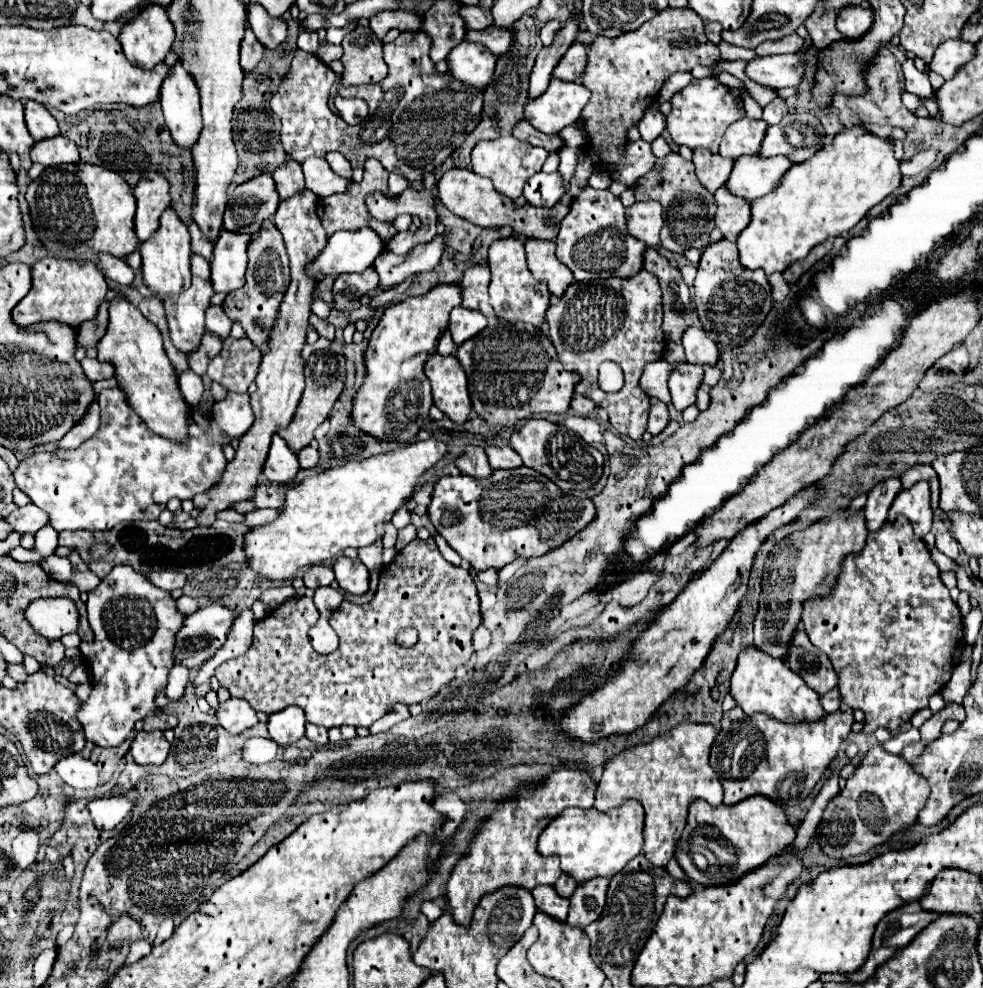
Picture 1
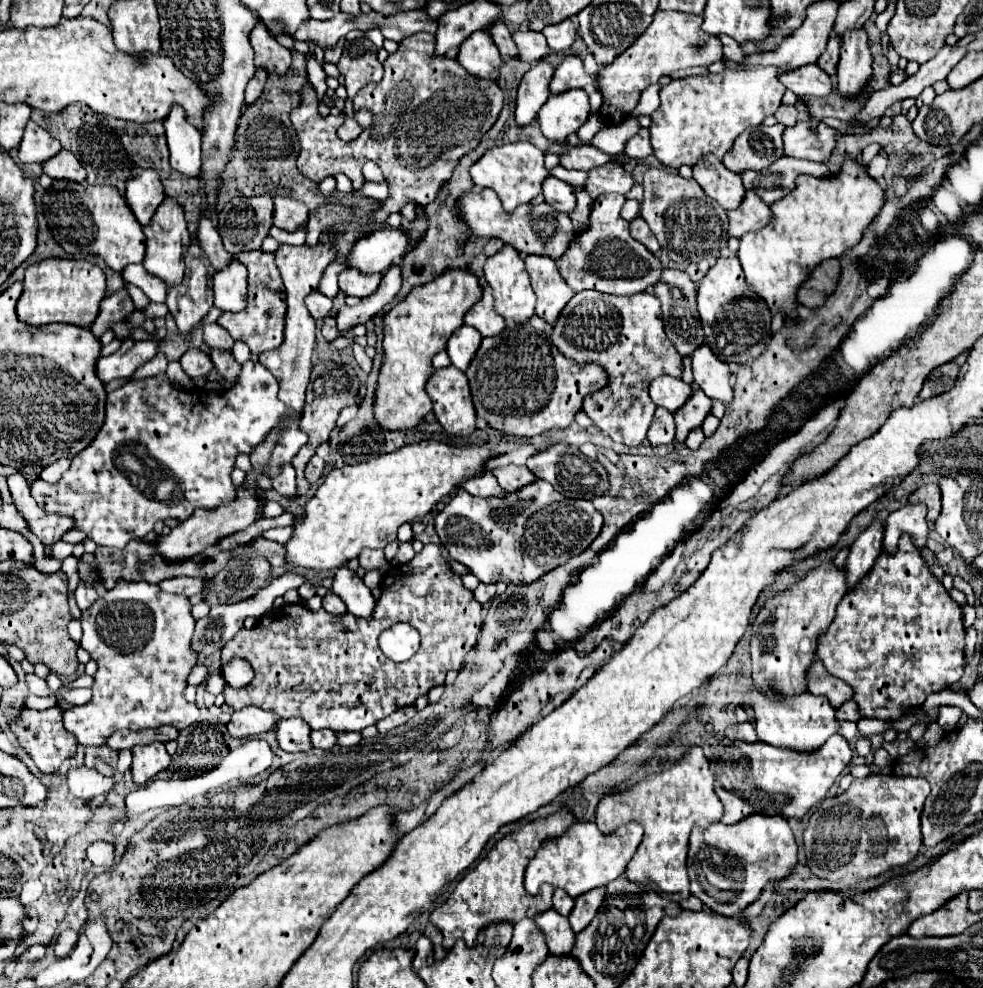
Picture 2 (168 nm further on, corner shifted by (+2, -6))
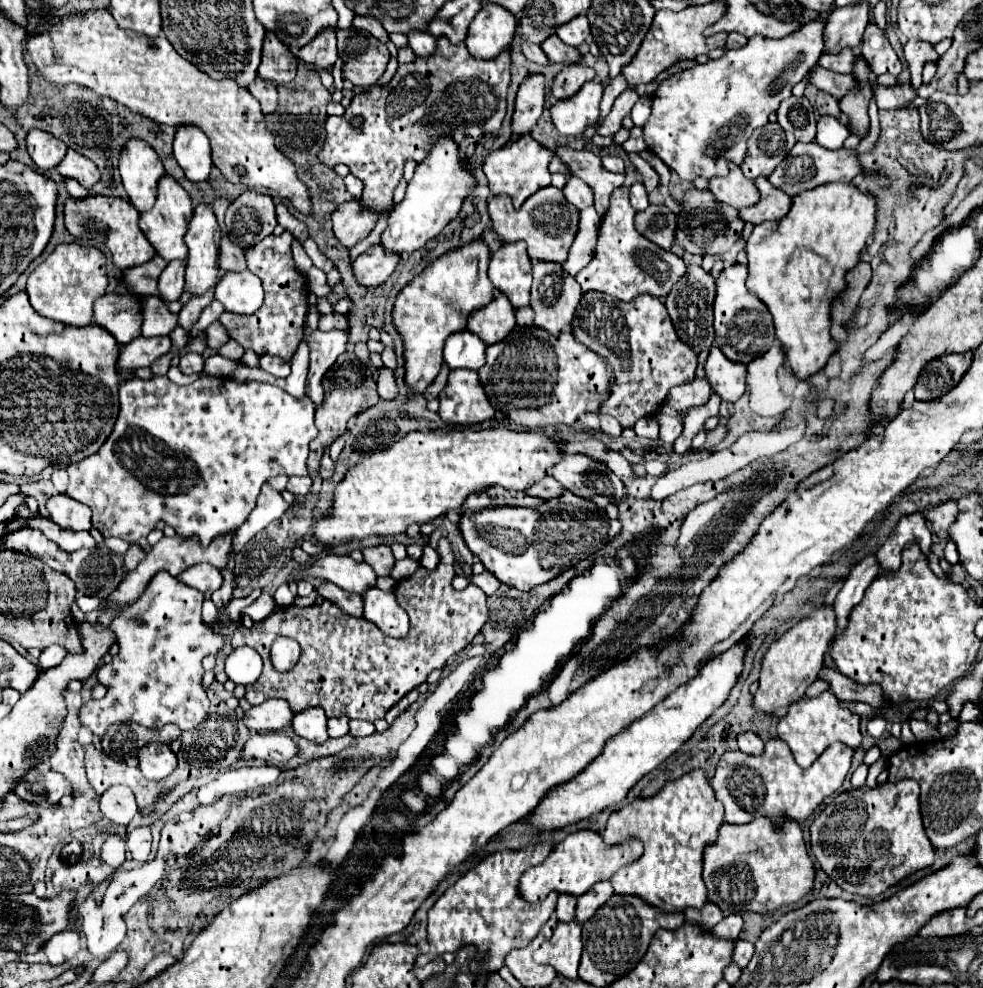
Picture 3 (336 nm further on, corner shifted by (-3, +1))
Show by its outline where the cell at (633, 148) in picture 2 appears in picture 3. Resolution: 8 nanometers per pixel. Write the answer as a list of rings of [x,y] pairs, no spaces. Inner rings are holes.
[[[633,127],[631,129],[631,137],[621,145],[625,153],[641,153],[647,149],[645,141],[643,141],[643,131],[639,127]]]

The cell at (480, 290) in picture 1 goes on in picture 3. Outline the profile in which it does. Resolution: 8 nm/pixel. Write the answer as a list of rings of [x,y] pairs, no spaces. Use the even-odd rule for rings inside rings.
[[[497,289],[493,301],[483,309],[475,309],[475,313],[471,313],[467,323],[467,329],[477,333],[485,341],[485,345],[501,341],[503,337],[509,335],[509,331],[513,331],[513,327],[515,327],[515,309],[507,301],[507,297]]]

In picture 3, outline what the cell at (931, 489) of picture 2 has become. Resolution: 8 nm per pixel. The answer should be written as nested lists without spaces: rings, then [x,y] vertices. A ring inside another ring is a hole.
[[[947,499],[947,501],[941,501],[929,509],[923,511],[925,519],[931,523],[931,529],[933,533],[939,537],[939,539],[947,539],[947,529],[949,525],[955,521],[957,517],[957,503],[953,499]]]

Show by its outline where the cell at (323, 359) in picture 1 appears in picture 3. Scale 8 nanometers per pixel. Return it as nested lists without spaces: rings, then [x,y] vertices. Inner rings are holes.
[[[343,353],[343,357],[339,357],[339,361],[335,361],[335,365],[329,369],[327,377],[323,377],[323,389],[327,393],[327,397],[323,399],[323,405],[319,405],[319,409],[315,409],[315,425],[319,429],[319,435],[311,441],[311,453],[309,453],[309,477],[313,479],[313,487],[315,493],[321,491],[321,477],[319,477],[319,461],[323,457],[323,449],[327,445],[331,445],[341,433],[347,431],[347,421],[351,415],[369,409],[371,405],[375,405],[375,401],[379,401],[377,395],[377,383],[371,375],[371,371],[367,369],[367,365],[363,365],[353,353]]]

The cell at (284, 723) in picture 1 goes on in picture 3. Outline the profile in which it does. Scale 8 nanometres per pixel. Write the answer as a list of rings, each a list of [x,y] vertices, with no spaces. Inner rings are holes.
[[[305,709],[295,713],[291,727],[299,737],[309,739],[313,743],[325,743],[329,739],[327,717],[323,709]]]

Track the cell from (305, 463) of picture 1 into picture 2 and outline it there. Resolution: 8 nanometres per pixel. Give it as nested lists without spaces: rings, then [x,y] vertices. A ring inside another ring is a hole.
[[[314,456],[314,458],[308,462],[308,466],[306,466],[306,478],[308,478],[308,482],[310,482],[310,484],[318,482],[320,476],[322,476],[322,470],[324,470],[324,460],[318,458],[318,456]]]

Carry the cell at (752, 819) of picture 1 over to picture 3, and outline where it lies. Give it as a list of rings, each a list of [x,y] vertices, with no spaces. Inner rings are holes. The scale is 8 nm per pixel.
[[[757,817],[747,825],[729,825],[719,827],[717,841],[707,845],[703,851],[703,881],[707,887],[707,899],[715,903],[725,915],[743,913],[743,911],[773,911],[781,905],[799,901],[813,887],[815,865],[805,849],[803,831],[797,821],[783,819],[783,825],[771,825],[771,817]]]

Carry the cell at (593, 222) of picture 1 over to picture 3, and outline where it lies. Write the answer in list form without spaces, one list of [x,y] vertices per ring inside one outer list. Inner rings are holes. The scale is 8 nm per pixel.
[[[621,185],[619,189],[615,189],[615,193],[611,193],[609,209],[601,219],[593,259],[575,275],[583,291],[601,291],[621,301],[631,301],[641,293],[665,299],[675,281],[683,277],[685,273],[683,259],[671,251],[659,249],[659,245],[639,235],[633,225],[633,217],[635,209],[629,205],[629,189]]]

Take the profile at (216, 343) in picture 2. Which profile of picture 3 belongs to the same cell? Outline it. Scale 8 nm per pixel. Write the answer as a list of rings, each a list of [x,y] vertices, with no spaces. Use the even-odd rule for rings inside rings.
[[[231,339],[231,341],[227,341],[227,345],[221,345],[219,347],[219,355],[221,357],[229,357],[229,359],[241,359],[243,351],[245,349],[235,339]]]

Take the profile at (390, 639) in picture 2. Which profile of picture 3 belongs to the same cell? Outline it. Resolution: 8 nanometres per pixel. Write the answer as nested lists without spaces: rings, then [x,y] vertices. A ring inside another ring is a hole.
[[[377,587],[367,589],[367,593],[361,595],[365,613],[363,617],[373,621],[385,635],[403,639],[409,633],[409,617],[403,609],[399,609],[399,603],[395,601],[393,593],[385,593]]]

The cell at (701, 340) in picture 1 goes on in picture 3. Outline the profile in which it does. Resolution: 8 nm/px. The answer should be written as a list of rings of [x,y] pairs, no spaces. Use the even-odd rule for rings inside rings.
[[[711,347],[705,363],[705,377],[723,401],[733,403],[745,393],[745,373],[747,367],[743,363],[729,361],[717,347]]]

